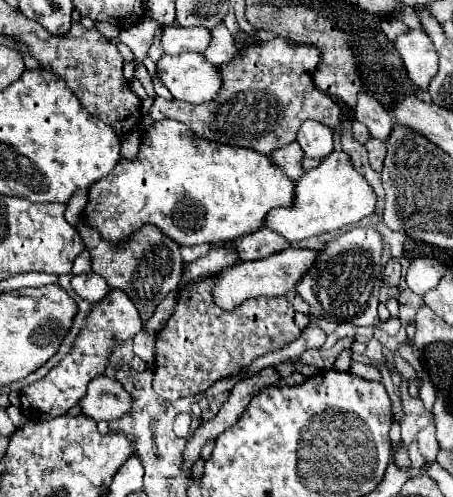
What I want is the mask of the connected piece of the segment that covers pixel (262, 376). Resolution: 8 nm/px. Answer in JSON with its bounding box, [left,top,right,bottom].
[181,367,279,471]

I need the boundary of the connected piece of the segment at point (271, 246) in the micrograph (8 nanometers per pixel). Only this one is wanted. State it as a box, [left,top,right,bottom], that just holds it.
[237,227,289,261]

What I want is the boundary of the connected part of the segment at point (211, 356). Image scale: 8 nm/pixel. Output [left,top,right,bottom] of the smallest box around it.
[153,275,301,401]

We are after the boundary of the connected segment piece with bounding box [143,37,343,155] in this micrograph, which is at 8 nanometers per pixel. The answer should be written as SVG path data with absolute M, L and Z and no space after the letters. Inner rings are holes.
M283 37L253 43L253 45L243 47L235 55L233 61L219 67L223 87L219 89L219 95L215 99L211 99L211 103L193 105L193 103L183 103L177 99L167 101L163 97L155 97L149 113L143 113L143 115L149 115L153 121L175 119L175 121L189 125L195 131L195 135L205 137L209 141L237 145L237 147L249 147L249 149L269 155L275 147L283 147L283 145L295 141L301 123L307 119L325 123L331 129L337 129L341 125L343 111L341 111L339 103L331 95L327 95L325 91L315 87L313 75L315 75L317 67L319 67L319 51L311 45L295 45L295 43L285 41Z

